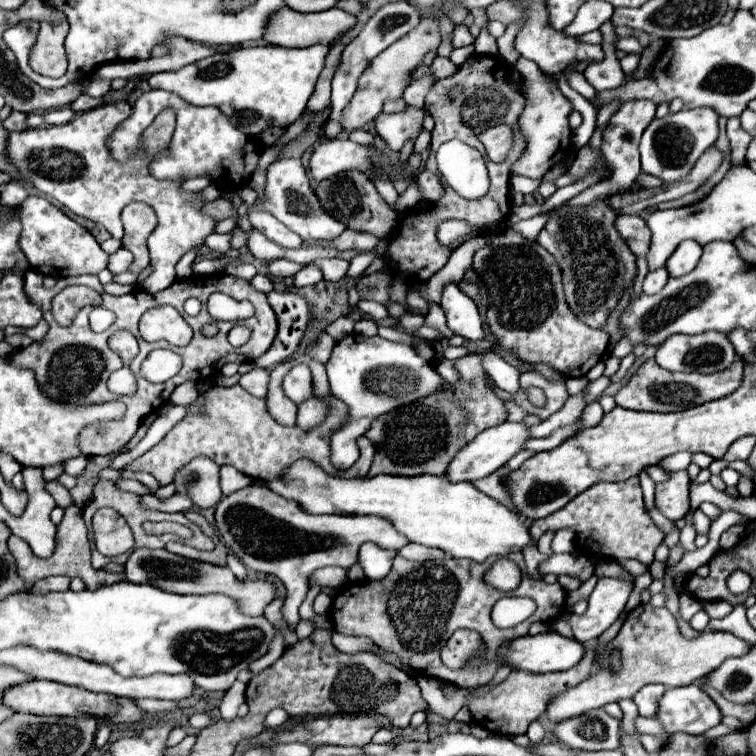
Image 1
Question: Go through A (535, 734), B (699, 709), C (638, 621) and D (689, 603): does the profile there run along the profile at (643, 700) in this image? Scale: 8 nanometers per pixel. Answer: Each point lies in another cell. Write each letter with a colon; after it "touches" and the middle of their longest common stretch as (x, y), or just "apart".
A: apart
B: touches (658, 702)
C: touches (649, 683)
D: apart

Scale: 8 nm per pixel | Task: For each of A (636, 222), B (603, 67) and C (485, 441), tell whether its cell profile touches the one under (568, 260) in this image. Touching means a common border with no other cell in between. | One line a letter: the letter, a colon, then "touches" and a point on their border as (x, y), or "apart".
A: touches (623, 237)
B: apart
C: apart

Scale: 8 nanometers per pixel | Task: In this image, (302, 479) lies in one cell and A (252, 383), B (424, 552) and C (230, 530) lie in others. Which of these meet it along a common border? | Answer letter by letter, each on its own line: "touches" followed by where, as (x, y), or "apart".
A: apart
B: touches (430, 546)
C: touches (338, 513)

